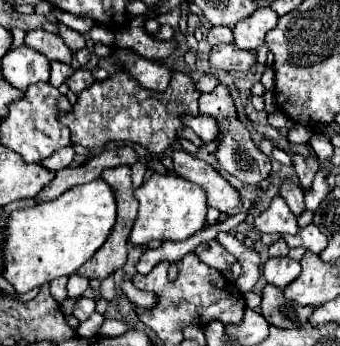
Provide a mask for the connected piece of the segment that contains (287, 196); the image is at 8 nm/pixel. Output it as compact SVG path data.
M286 181L286 183L282 185L282 189L280 189L280 195L282 195L282 199L288 203L290 211L292 211L296 217L300 217L300 215L306 211L304 193L302 193L302 189L300 189L298 185L292 185L290 181Z

